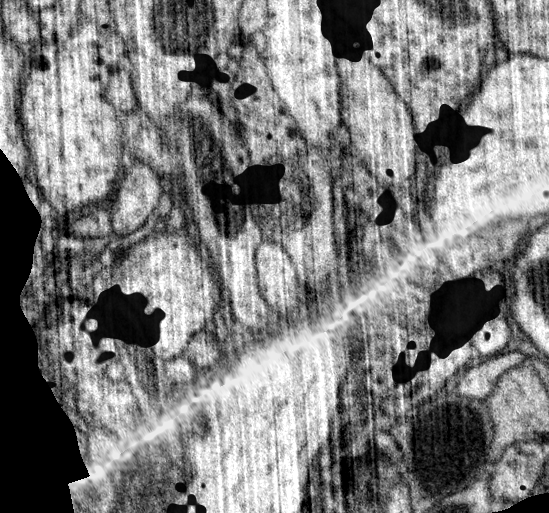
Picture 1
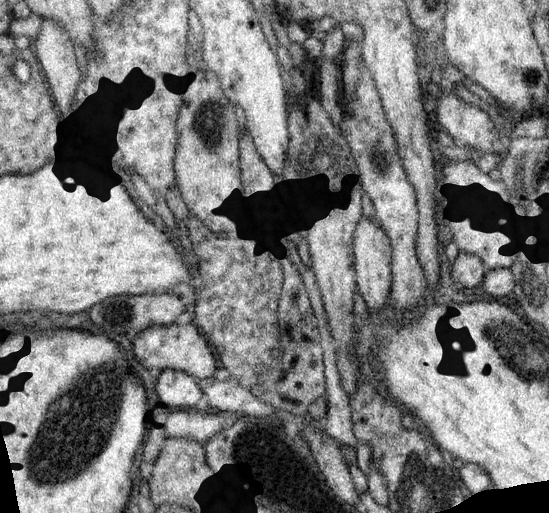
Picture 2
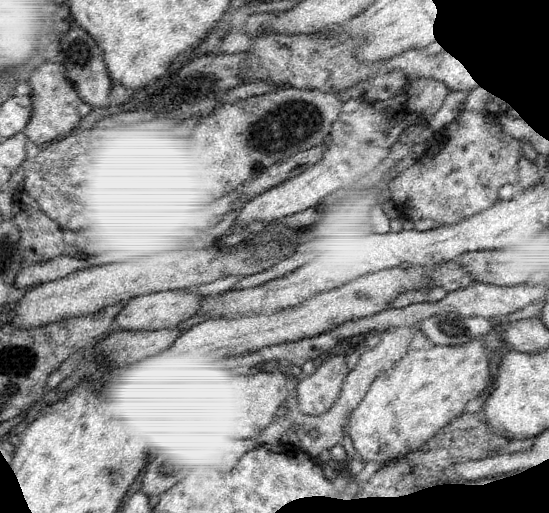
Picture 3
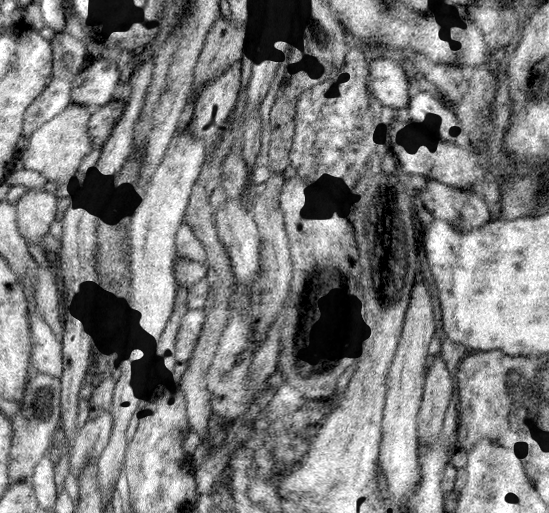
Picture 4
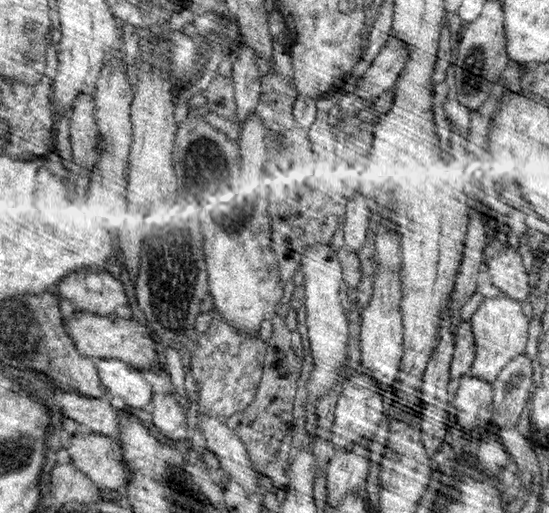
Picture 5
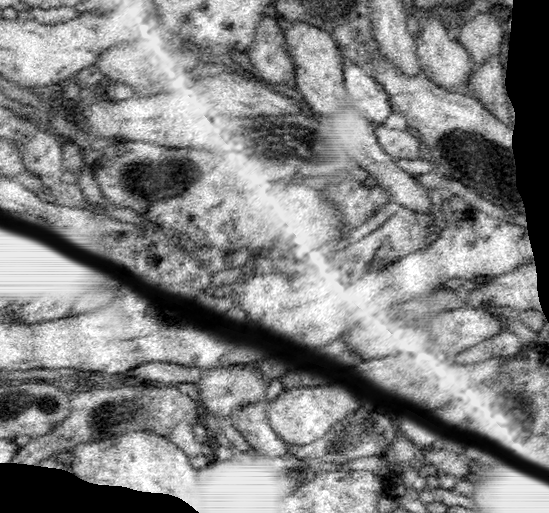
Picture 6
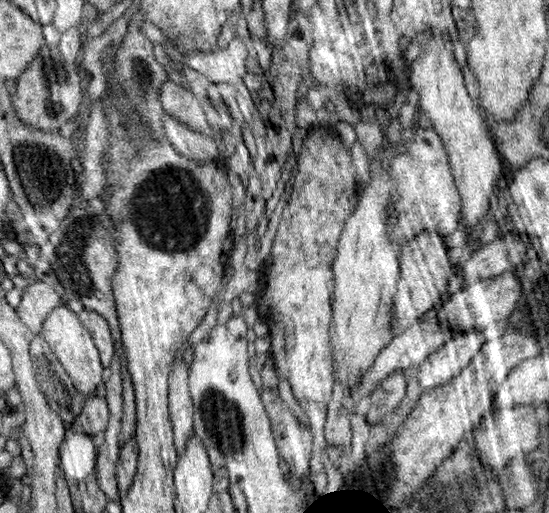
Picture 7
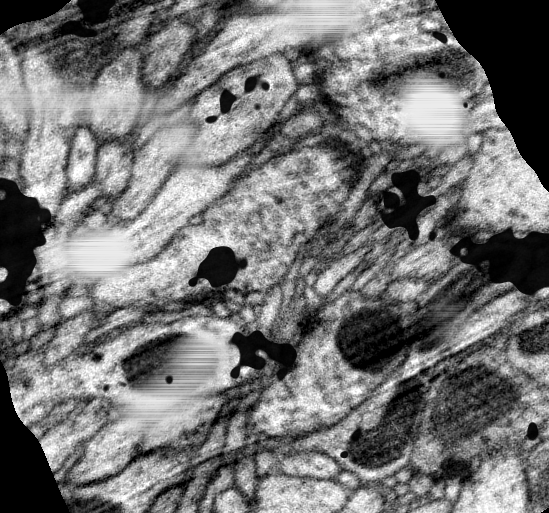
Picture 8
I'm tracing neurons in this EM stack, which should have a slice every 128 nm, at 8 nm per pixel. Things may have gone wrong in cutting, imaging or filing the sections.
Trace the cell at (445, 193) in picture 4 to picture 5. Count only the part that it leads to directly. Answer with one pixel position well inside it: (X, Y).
(96, 293)

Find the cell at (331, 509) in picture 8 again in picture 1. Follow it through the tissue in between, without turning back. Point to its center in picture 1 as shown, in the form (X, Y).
(173, 292)

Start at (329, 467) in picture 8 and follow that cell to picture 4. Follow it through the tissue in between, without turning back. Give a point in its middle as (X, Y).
(104, 117)

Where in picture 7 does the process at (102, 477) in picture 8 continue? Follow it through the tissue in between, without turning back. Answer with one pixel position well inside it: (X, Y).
(192, 479)

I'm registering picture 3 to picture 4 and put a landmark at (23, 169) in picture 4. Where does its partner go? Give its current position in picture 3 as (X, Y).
(272, 433)

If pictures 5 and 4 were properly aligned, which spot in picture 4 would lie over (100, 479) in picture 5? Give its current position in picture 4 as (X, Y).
(480, 31)

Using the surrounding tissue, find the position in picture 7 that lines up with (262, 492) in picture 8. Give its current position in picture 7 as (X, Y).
(93, 387)

